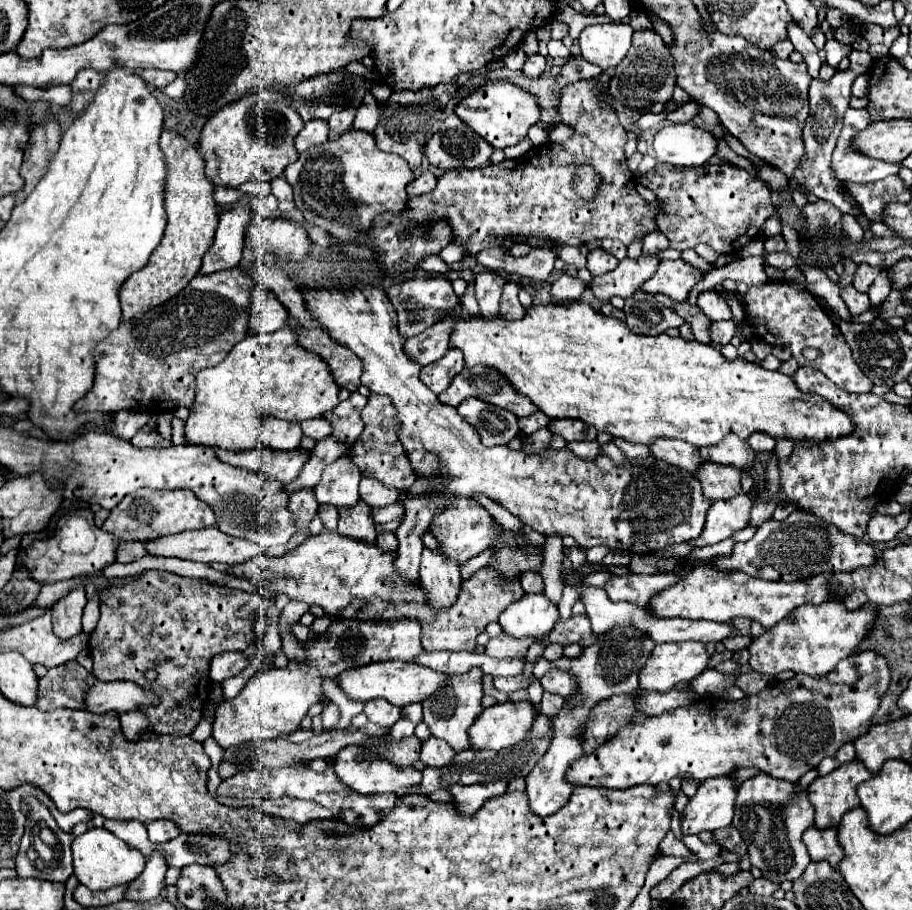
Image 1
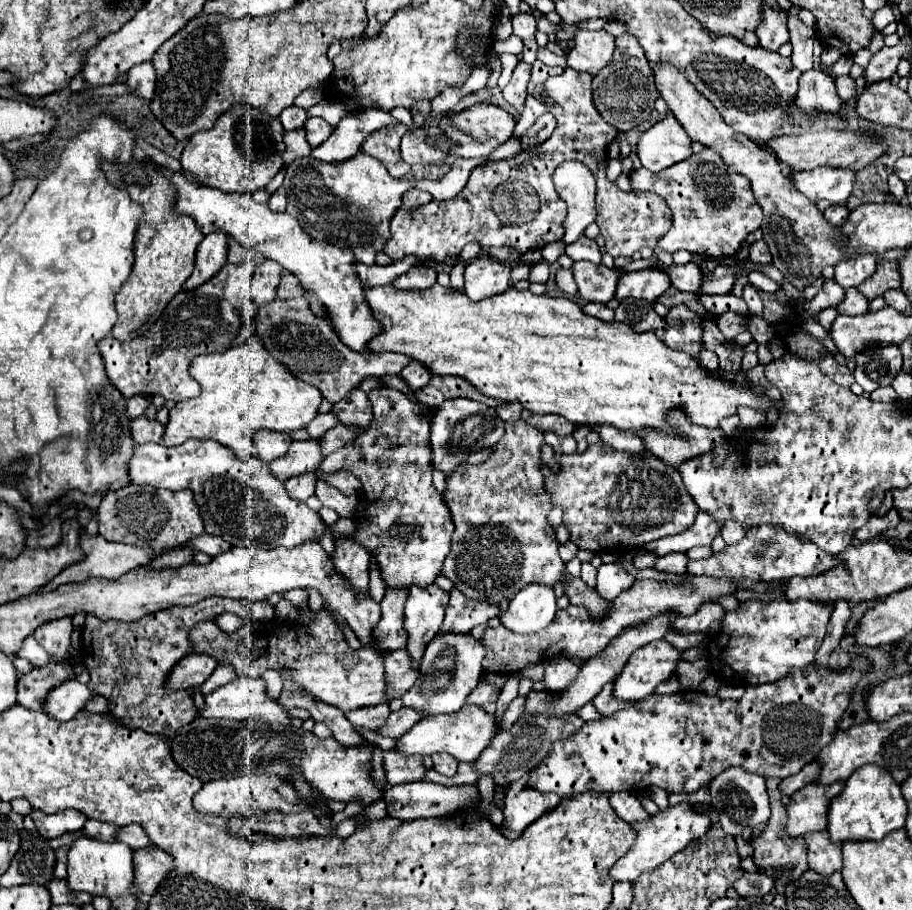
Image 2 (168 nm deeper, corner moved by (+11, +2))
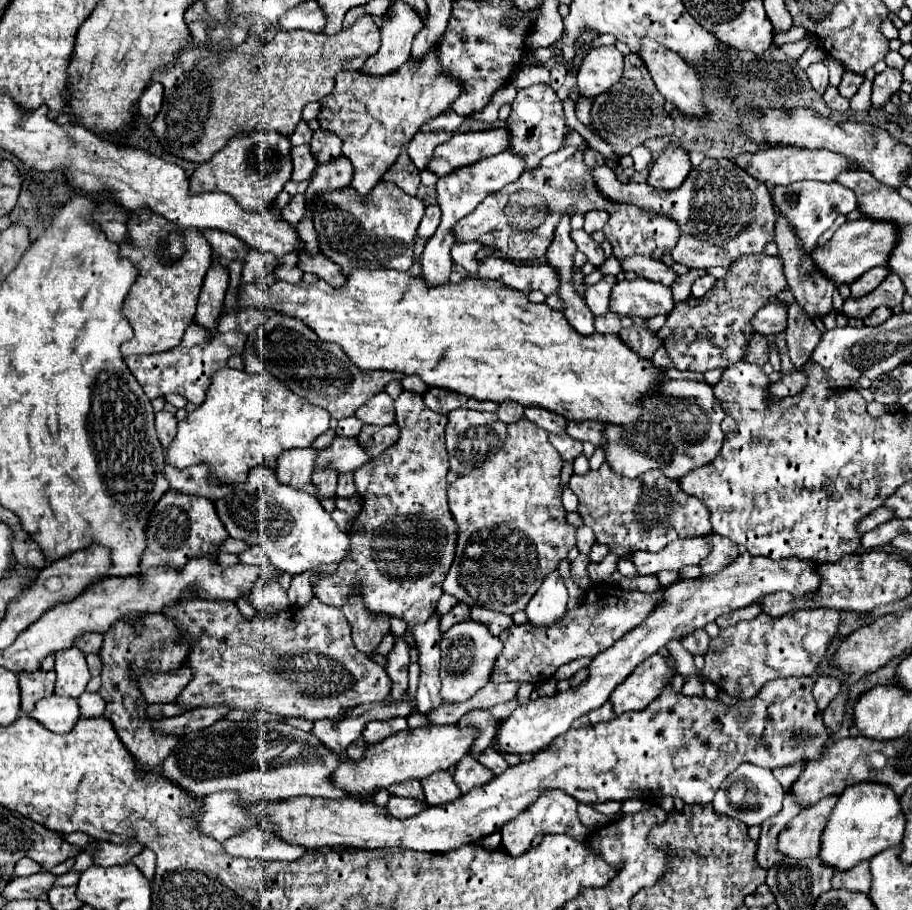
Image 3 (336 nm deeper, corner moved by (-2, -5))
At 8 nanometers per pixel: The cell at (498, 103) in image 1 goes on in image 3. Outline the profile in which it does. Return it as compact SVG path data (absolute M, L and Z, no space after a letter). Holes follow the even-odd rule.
M491 128L481 132L453 134L453 138L435 148L435 156L429 162L429 170L443 176L451 174L467 162L479 162L479 158L489 158L511 148L511 136L507 128Z

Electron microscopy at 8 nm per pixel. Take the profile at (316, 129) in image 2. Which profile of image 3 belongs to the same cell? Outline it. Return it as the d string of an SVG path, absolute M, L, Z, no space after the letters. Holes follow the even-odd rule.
M315 130L313 140L311 140L311 150L313 150L317 162L329 162L339 156L341 142L339 142L337 134L333 134L329 130Z

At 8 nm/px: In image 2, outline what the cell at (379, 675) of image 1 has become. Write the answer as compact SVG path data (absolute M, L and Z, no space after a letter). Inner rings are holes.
M308 603L298 607L298 617L292 623L254 623L242 625L234 633L224 633L216 621L200 621L190 631L190 643L194 653L210 655L218 665L232 665L236 675L262 677L264 671L274 669L278 673L292 671L296 687L306 691L312 699L328 703L342 713L384 703L384 659L366 647L354 651L348 647L336 621L324 611L310 611Z

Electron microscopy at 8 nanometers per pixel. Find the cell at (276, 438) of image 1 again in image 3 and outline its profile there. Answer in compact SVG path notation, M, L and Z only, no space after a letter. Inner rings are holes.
M295 448L295 450L285 450L279 456L277 462L277 478L279 482L315 494L315 486L311 484L311 474L315 466L315 456L317 452L313 448Z

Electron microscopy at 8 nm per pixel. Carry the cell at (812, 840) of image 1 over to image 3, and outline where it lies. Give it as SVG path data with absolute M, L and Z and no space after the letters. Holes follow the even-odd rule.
M861 862L859 866L855 866L855 870L847 870L847 874L839 874L839 870L833 872L833 888L857 890L867 894L869 886L871 886L869 862Z

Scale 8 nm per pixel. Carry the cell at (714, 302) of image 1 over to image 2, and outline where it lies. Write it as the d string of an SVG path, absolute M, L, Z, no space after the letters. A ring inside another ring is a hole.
M658 261L656 267L670 277L670 281L672 281L672 285L674 285L676 289L698 293L698 289L700 289L700 273L702 273L702 271L700 271L700 267L698 267L696 263L670 265L670 267L666 267L666 265L662 265L662 263Z

